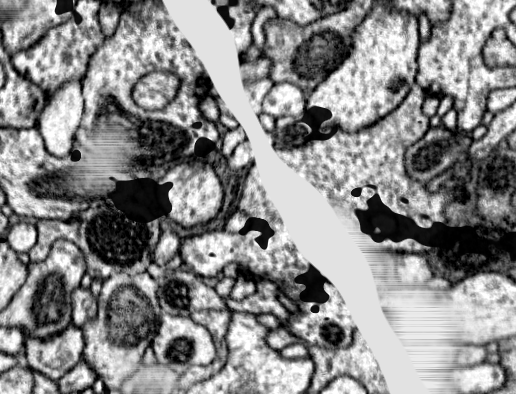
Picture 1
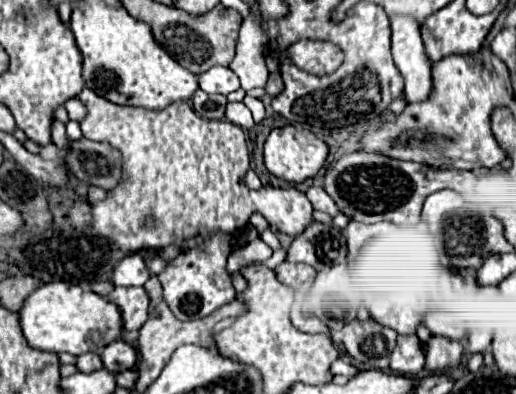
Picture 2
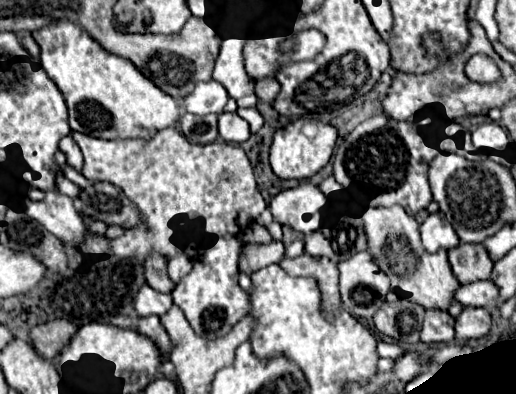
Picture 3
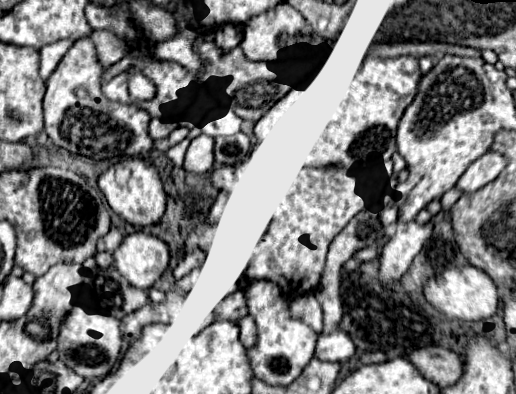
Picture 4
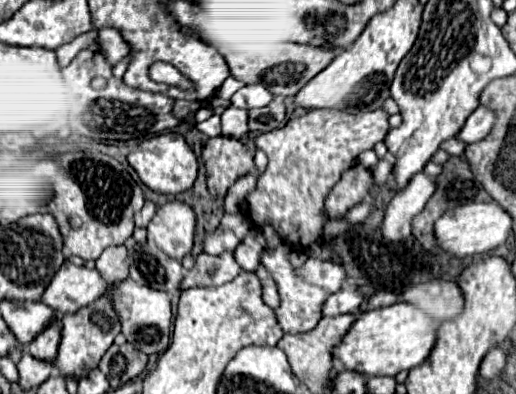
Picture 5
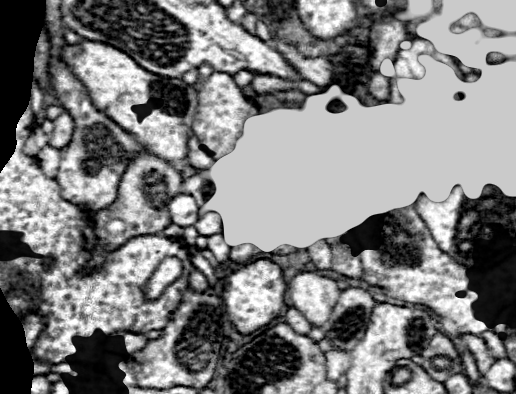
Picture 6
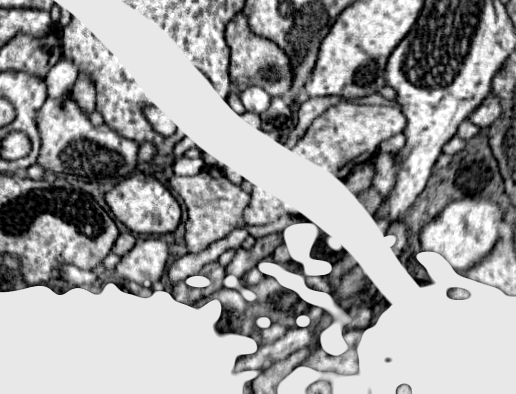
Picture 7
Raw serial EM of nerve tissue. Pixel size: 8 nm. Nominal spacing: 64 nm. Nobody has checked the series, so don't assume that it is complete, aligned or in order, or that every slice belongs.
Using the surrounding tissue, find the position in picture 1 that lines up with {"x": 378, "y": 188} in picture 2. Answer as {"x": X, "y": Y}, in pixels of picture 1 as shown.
{"x": 115, "y": 233}

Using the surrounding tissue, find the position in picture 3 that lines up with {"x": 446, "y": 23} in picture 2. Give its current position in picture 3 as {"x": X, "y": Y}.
{"x": 419, "y": 2}

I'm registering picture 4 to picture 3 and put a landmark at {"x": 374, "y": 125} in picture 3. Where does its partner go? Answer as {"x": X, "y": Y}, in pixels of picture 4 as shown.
{"x": 63, "y": 181}

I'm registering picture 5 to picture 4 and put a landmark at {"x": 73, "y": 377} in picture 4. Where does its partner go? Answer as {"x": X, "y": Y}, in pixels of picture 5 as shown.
{"x": 143, "y": 356}

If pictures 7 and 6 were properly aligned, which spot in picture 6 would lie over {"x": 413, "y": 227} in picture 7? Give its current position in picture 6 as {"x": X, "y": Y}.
{"x": 317, "y": 58}

